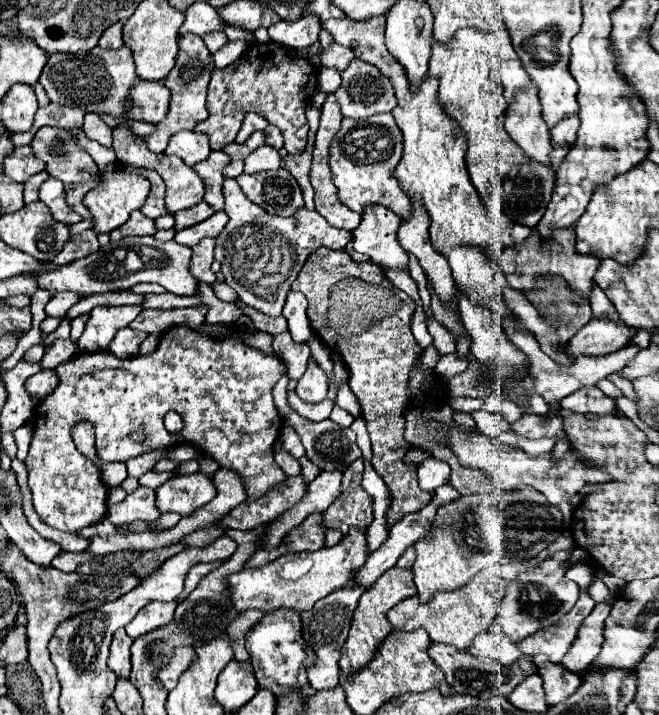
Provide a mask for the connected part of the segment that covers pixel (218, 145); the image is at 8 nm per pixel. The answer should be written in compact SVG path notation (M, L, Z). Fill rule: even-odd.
M252 42L248 50L230 66L216 68L212 72L208 88L208 118L196 125L196 132L210 136L210 148L222 150L226 144L234 142L246 112L262 116L268 124L280 128L284 136L284 148L288 154L302 154L308 136L308 90L312 96L318 90L318 70L308 64L306 58L296 56L290 48L276 42Z

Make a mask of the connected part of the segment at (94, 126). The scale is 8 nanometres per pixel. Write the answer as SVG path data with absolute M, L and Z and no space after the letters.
M88 114L88 116L84 118L84 126L82 126L82 128L84 128L84 132L86 132L88 138L100 142L102 146L112 146L112 128L108 128L108 126L100 120L100 116Z

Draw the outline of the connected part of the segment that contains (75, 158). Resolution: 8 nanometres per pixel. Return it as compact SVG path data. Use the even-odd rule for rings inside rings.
M42 126L34 140L32 140L32 150L36 152L36 156L40 156L46 162L46 172L52 178L58 178L64 184L64 192L66 192L66 202L70 206L70 210L74 210L76 214L80 214L82 218L88 218L88 210L84 208L82 200L86 196L88 190L96 188L96 184L100 182L100 170L96 166L96 162L90 158L90 154L86 154L84 150L78 148L74 136L64 130L64 128L52 128L52 126Z

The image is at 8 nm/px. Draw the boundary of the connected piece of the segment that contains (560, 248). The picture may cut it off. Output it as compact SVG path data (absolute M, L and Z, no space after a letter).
M532 228L532 234L514 246L508 246L500 258L500 264L504 268L506 280L516 290L532 290L536 282L536 274L552 272L552 274L564 274L568 286L576 290L580 296L590 296L592 284L594 284L594 272L600 266L600 260L596 256L586 256L576 252L576 232L574 228L556 228L552 234L542 236L536 228Z

